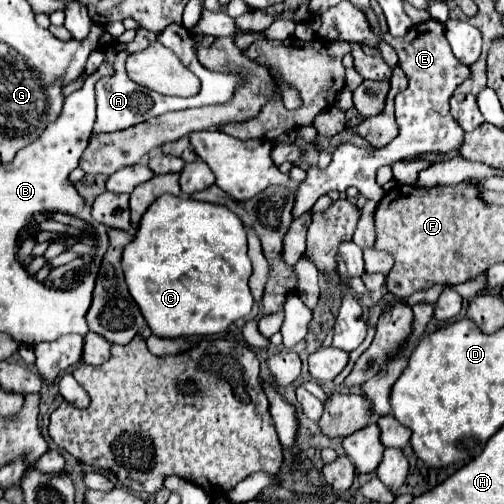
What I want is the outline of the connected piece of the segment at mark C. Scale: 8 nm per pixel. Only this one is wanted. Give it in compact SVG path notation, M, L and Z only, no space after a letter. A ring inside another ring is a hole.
M159 196L143 214L135 240L123 252L123 272L151 332L161 338L215 336L253 308L247 232L225 206Z

